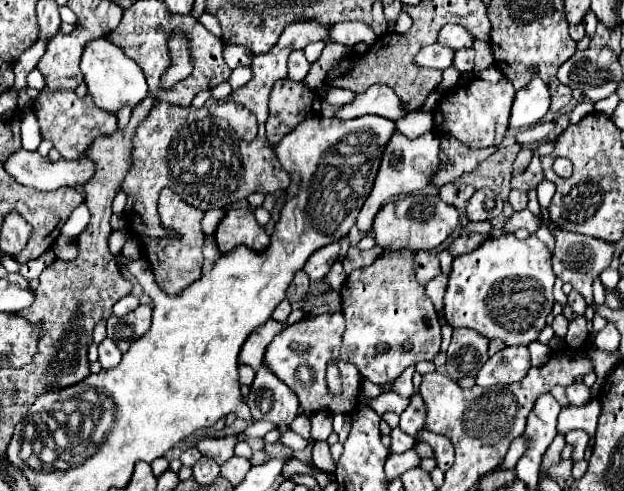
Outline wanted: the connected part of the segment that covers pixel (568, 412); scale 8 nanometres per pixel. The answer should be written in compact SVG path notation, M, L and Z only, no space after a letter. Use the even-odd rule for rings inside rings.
M593 399L591 403L581 405L581 407L563 407L557 419L557 431L565 435L573 429L583 429L592 438L595 436L599 413L601 413L599 399Z

